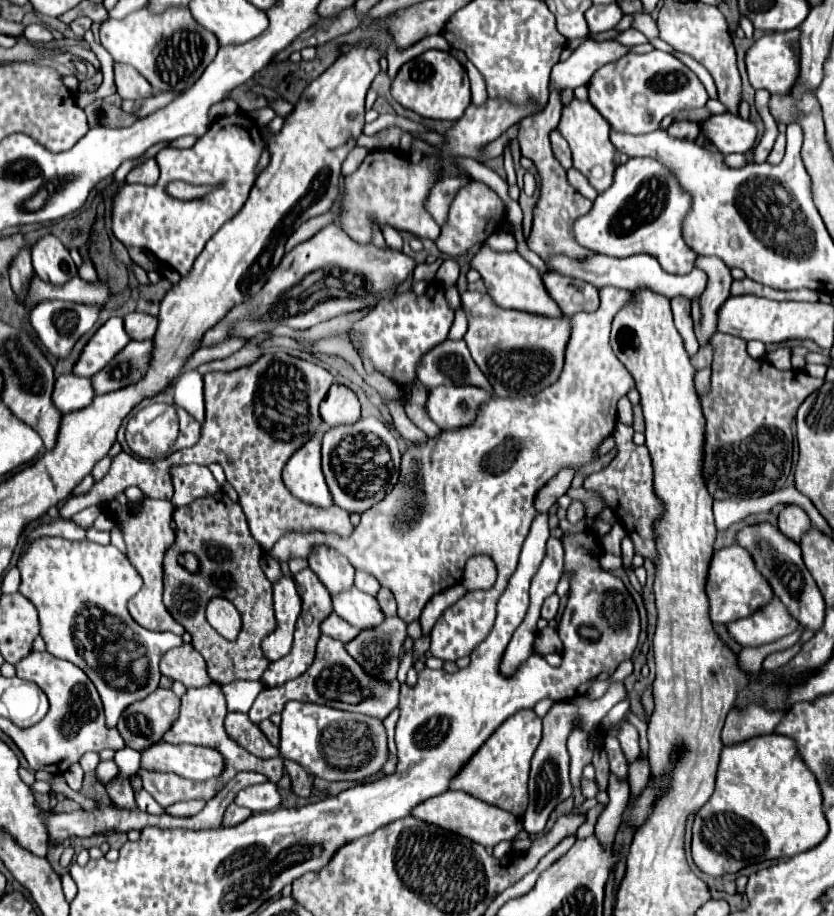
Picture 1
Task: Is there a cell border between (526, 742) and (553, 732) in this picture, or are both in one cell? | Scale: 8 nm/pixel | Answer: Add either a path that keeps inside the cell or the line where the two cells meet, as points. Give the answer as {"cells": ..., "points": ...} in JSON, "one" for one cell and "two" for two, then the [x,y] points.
{"cells":"two","points":[[523,818],[529,803],[528,785],[531,760],[542,738],[543,720]]}

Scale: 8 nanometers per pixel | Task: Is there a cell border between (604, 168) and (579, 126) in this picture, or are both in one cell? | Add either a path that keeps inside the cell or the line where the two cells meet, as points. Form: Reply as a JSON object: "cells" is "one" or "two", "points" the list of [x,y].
{"cells":"one","points":[[590,145]]}

